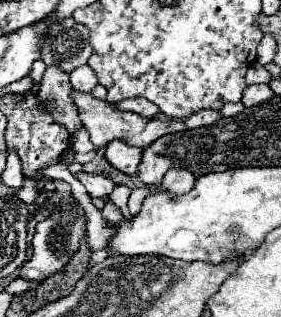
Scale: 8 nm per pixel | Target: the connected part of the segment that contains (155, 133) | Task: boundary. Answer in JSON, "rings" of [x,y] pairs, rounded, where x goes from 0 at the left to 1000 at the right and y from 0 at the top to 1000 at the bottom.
{"rings":[[[256,287],[256,319],[270,325],[278,350],[285,350],[285,382],[299,394],[299,407],[320,420],[320,445],[342,464],[377,464],[399,438],[434,438],[477,464],[520,470],[534,451],[548,451],[548,438],[569,438],[577,426],[598,420],[633,420],[633,413],[669,413],[669,407],[698,407],[698,401],[726,401],[747,388],[769,388],[790,363],[776,350],[705,350],[690,356],[676,375],[605,375],[577,356],[562,356],[541,375],[520,375],[491,356],[441,356],[406,344],[391,325],[335,312],[320,293],[285,293],[285,287]]]}

